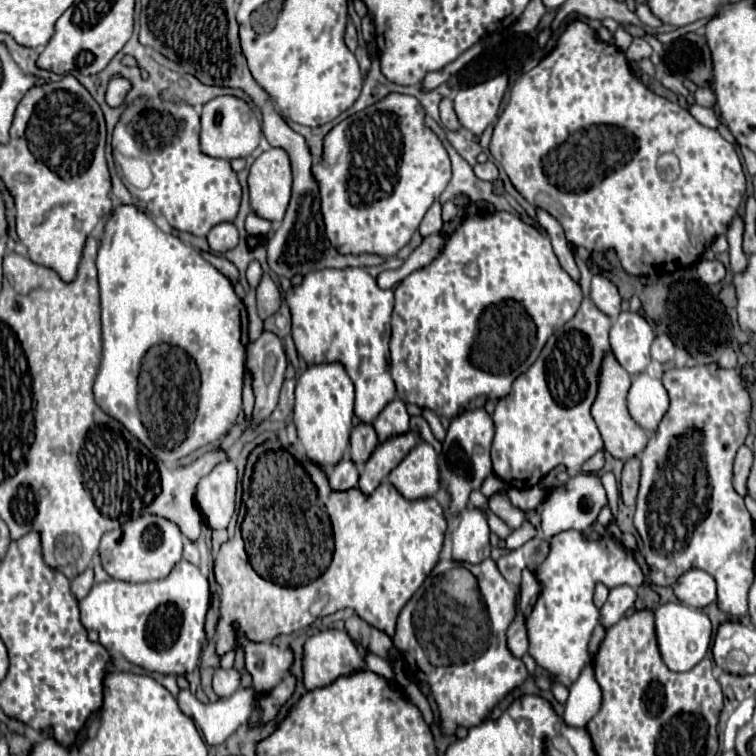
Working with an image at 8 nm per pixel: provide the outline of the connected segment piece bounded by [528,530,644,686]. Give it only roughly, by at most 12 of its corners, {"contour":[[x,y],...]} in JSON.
{"contour":[[550,538],[528,654],[570,686],[590,662],[596,582],[644,582],[618,540]]}

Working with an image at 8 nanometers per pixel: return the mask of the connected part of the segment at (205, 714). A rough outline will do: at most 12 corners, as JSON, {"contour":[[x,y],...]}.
{"contour":[[188,688],[180,710],[210,746],[222,744],[258,706],[254,688],[202,704]]}

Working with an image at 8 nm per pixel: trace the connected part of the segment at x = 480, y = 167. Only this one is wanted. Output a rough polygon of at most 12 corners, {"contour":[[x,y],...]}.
{"contour":[[494,162],[474,166],[474,174],[480,180],[494,182],[498,168]]}

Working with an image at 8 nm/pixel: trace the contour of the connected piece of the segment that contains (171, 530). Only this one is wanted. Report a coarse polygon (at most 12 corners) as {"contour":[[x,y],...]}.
{"contour":[[144,514],[100,540],[104,570],[124,582],[166,578],[180,528]]}

